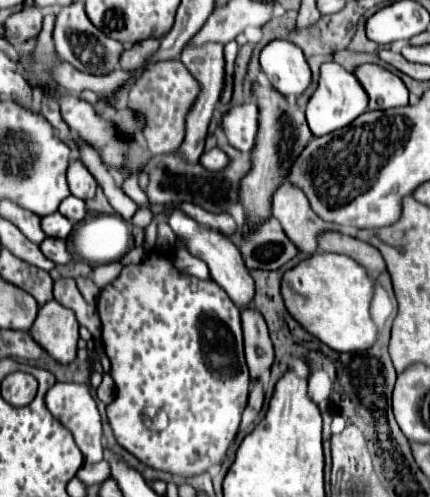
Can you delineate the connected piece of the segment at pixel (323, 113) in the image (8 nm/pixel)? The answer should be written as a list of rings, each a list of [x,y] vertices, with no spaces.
[[[324,63],[320,67],[318,89],[314,91],[314,95],[306,105],[306,119],[308,119],[310,131],[314,135],[326,135],[334,129],[342,129],[350,125],[350,121],[354,121],[358,115],[362,115],[366,109],[368,109],[368,95],[360,85],[360,81],[356,79],[356,75],[348,73],[338,63]]]

